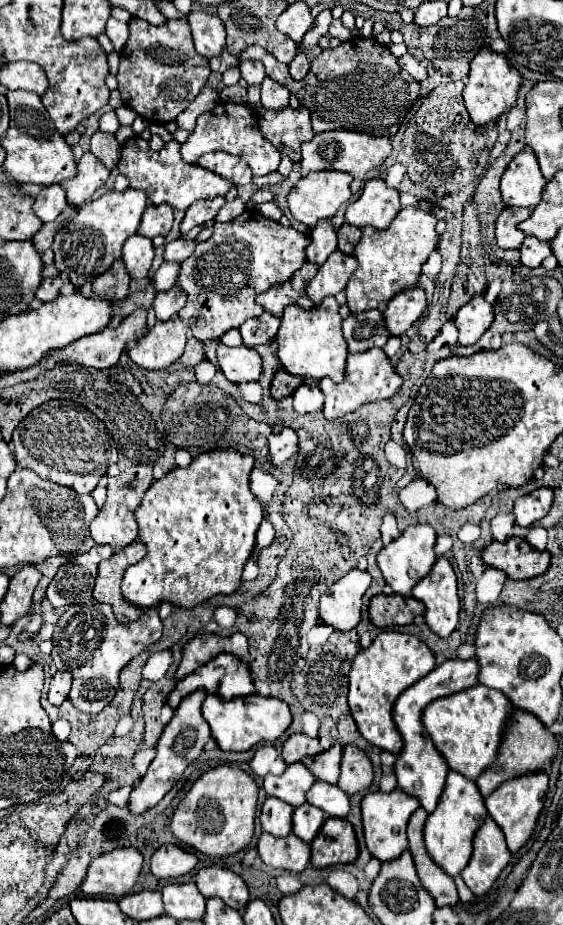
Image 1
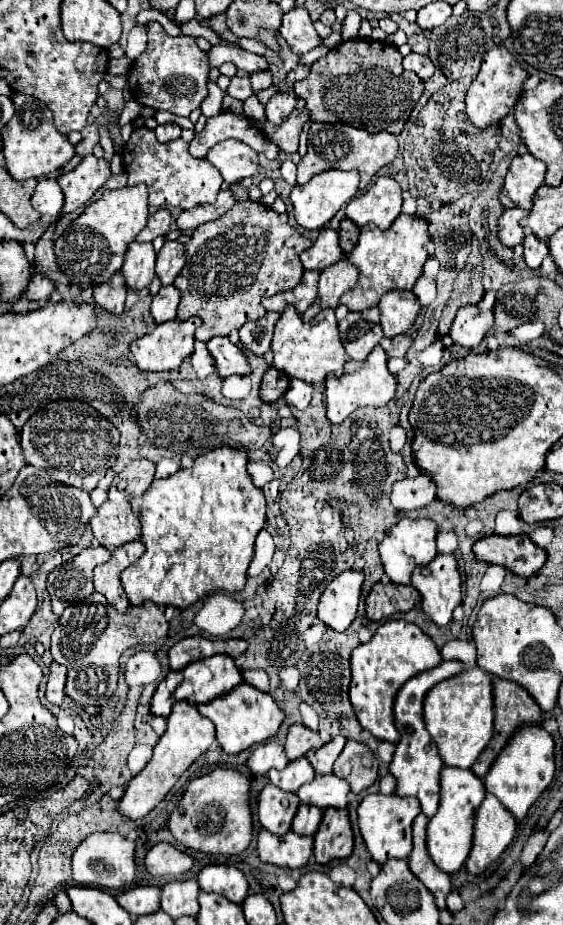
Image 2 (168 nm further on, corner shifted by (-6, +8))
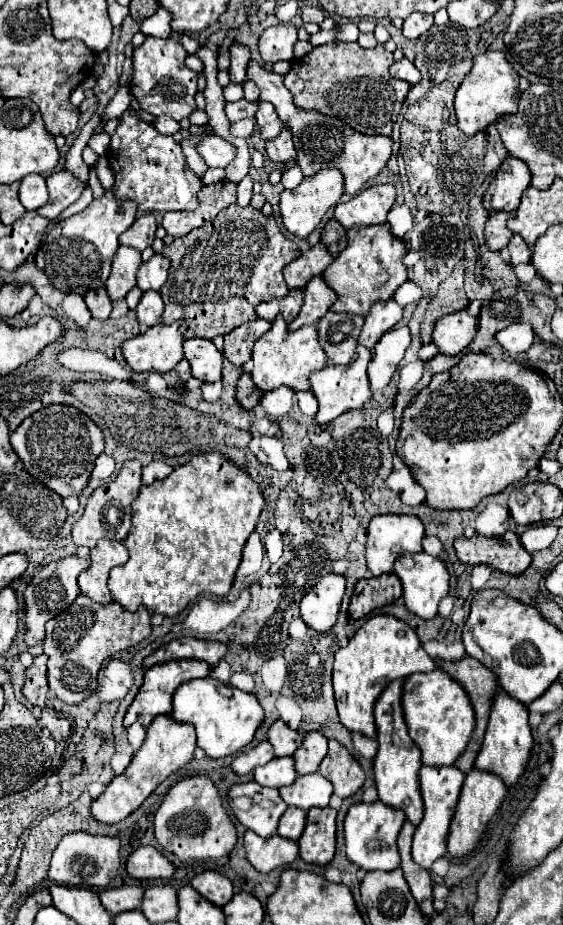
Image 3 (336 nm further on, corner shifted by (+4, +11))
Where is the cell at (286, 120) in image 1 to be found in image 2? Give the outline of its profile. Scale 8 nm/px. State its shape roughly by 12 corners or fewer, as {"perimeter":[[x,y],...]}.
{"perimeter":[[295,109],[285,123],[263,123],[265,135],[285,153],[297,153],[299,135],[311,119]]}

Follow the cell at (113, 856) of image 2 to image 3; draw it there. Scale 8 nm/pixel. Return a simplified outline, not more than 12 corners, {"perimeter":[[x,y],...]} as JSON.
{"perimeter":[[71,832],[57,844],[49,880],[107,888],[119,838]]}

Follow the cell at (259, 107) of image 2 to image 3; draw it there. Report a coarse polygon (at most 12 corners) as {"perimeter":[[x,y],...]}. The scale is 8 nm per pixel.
{"perimeter":[[227,84],[223,96],[227,102],[243,98],[241,84]]}

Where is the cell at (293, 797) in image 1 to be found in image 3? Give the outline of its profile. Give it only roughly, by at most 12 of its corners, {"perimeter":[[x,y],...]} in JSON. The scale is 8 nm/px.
{"perimeter":[[293,758],[255,768],[255,782],[281,788],[295,782]]}

